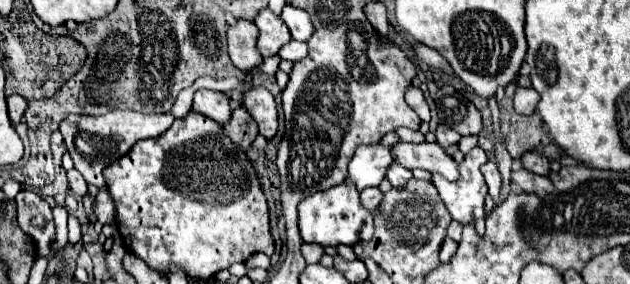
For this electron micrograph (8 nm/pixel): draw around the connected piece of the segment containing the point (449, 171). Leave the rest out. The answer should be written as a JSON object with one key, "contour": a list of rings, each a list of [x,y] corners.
{"contour":[[[399,142],[393,146],[393,154],[397,162],[409,170],[421,168],[427,172],[437,172],[445,176],[447,180],[457,180],[459,178],[459,168],[457,162],[437,144],[421,142],[421,144],[407,144]]]}

